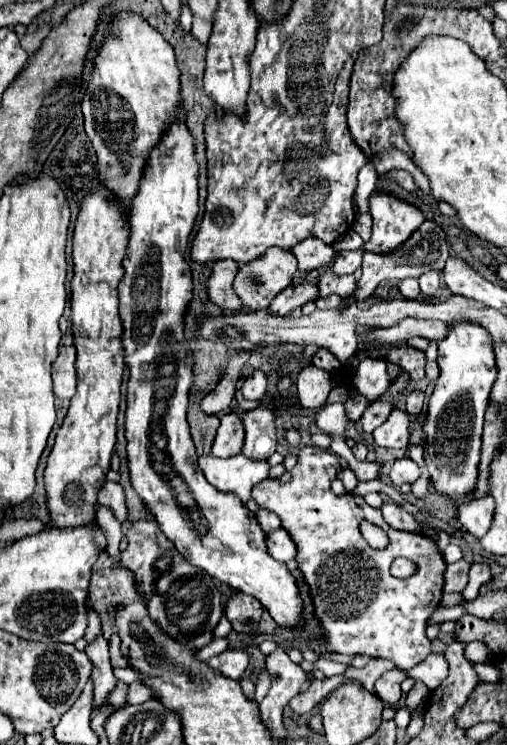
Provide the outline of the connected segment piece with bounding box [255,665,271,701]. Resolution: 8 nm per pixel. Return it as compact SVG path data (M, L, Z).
M263 665L263 671L259 673L259 677L257 677L257 683L255 683L255 687L257 687L257 701L261 701L263 697L265 697L265 693L269 691L269 687L271 687L271 677L269 677L269 673L267 673L267 669L265 669L265 665Z

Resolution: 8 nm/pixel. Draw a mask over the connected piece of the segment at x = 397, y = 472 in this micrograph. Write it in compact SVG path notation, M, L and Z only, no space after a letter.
M403 457L397 463L393 463L391 473L389 473L393 485L397 485L397 487L403 485L403 483L415 483L419 475L421 475L419 465L413 459L409 459L409 457Z

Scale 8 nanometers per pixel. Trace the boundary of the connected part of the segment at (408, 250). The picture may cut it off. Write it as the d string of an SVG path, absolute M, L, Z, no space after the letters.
M427 219L427 221L421 225L421 229L415 231L415 233L411 235L411 239L405 241L403 247L399 247L393 255L377 255L377 253L369 253L369 251L363 253L363 265L361 265L363 275L361 275L361 279L357 281L357 289L355 289L353 295L341 297L339 309L345 309L347 305L353 305L353 303L363 303L363 301L367 301L367 299L373 295L373 291L377 289L377 285L379 285L381 281L403 281L403 279L407 279L407 277L417 279L419 275L423 275L423 273L427 273L427 271L431 271L431 269L441 271L447 259L449 259L447 237L445 237L443 229L441 229L435 221L429 221L429 219Z

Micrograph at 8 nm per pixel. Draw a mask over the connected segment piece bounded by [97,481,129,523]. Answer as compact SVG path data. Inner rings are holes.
M107 481L103 485L103 489L99 491L99 505L105 505L107 509L113 511L115 519L119 523L125 523L127 517L129 517L129 511L127 511L127 505L125 505L125 493L123 493L123 487L119 483L113 483L113 481Z

